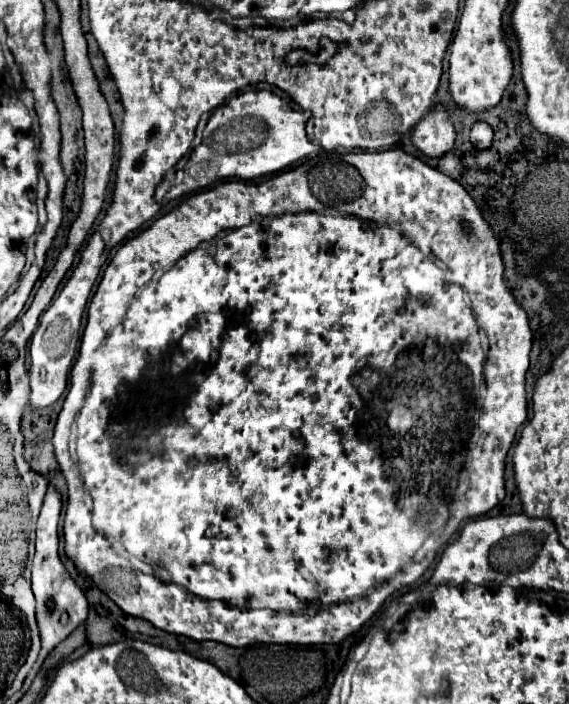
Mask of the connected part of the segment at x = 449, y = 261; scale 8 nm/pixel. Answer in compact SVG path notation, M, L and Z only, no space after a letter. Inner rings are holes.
M383 150L383 152L355 152L355 154L321 154L321 156L315 156L315 158L309 158L309 160L305 160L305 162L303 162L303 164L301 164L301 166L297 166L297 168L293 168L293 170L287 170L287 172L281 172L281 174L277 174L277 176L271 176L271 178L267 178L267 180L263 180L263 182L257 182L257 184L247 184L247 182L239 182L239 180L233 180L233 182L221 182L221 184L217 184L217 186L215 186L215 188L211 188L211 190L203 190L203 191L200 191L200 192L197 192L197 193L195 193L195 194L193 194L193 195L191 195L191 196L189 196L189 197L188 197L188 198L187 198L187 199L185 199L185 202L183 202L183 204L181 204L181 206L177 206L177 208L175 208L175 210L171 210L171 212L169 212L169 214L165 214L165 216L161 216L161 218L159 218L159 220L155 220L155 222L153 222L153 224L151 224L151 226L149 226L149 228L147 228L147 230L143 230L143 232L141 232L141 234L139 234L139 236L135 236L135 238L131 238L131 240L129 240L129 242L125 242L125 244L123 244L123 246L121 246L121 248L119 248L119 250L117 250L117 254L115 254L115 256L113 256L113 260L111 260L111 262L109 262L109 266L107 266L107 268L105 268L105 272L103 272L103 278L101 278L101 282L99 282L99 286L97 286L97 292L95 292L95 296L93 296L93 300L91 300L91 304L89 304L89 307L88 307L88 314L87 314L87 326L85 326L85 332L83 332L83 338L81 338L81 348L79 348L79 358L77 358L77 362L75 362L75 364L73 364L73 370L71 370L71 388L69 388L69 392L67 392L67 398L65 398L65 402L63 402L63 408L61 408L61 412L59 412L59 416L57 416L57 424L55 424L55 432L53 432L53 440L51 440L51 442L53 442L53 448L55 448L55 458L57 458L57 462L59 462L59 468L61 468L61 472L63 472L63 476L65 476L65 480L67 480L67 488L69 488L69 504L67 504L67 514L65 514L65 524L63 524L63 536L65 536L65 554L67 554L67 558L71 558L71 560L73 560L73 564L75 564L75 568L77 568L77 570L79 570L79 572L85 572L85 574L87 574L87 576L89 576L89 578L91 578L91 580L93 580L93 582L95 582L95 586L97 586L97 588L99 588L99 590L101 590L101 592L105 592L105 594L107 594L107 596L109 596L109 598L111 598L111 600L113 600L113 602L115 602L115 604L117 604L117 606L119 606L119 608L121 608L121 610L123 610L123 612L125 612L125 614L129 614L129 616L135 616L135 618L143 618L143 620L147 620L147 622L151 622L151 624L153 624L153 626L155 626L155 628L161 628L161 630L165 630L165 632L169 632L169 634L181 634L181 636L187 636L187 638L193 638L193 640L215 640L215 642L221 642L221 644L227 644L227 646L233 646L233 648L243 648L243 646L249 646L249 644L255 644L255 642L263 642L263 644L301 644L301 646L309 646L309 644L339 644L339 642L343 642L343 640L345 640L345 638L347 638L347 636L353 636L353 634L355 634L355 632L359 632L359 630L361 630L361 626L363 626L363 624L365 624L365 622L367 622L367 620L369 620L369 618L371 618L371 616L373 616L373 614L375 614L375 612L377 612L377 610L379 610L379 608L381 608L381 604L383 604L383 602L385 602L385 598L387 598L387 596L391 596L391 594L393 594L393 593L394 593L394 592L395 592L395 591L397 591L397 590L400 590L400 589L402 589L402 588L404 588L404 587L408 587L408 586L411 586L411 585L412 585L412 584L414 584L414 583L415 583L415 580L419 580L419 578L421 578L421 576L423 576L423 572L425 572L425 570L427 570L427 568L429 568L429 566L430 566L430 564L431 564L431 563L432 563L432 562L433 562L433 561L434 561L434 559L435 559L435 557L436 557L436 555L437 555L437 552L438 552L438 551L439 551L439 549L441 549L441 546L444 546L444 545L446 545L446 544L448 544L448 542L449 542L449 540L450 540L450 538L451 538L451 534L453 534L453 532L455 532L455 530L458 530L458 529L459 529L459 527L460 527L460 525L461 525L461 522L463 522L463 520L465 520L465 518L473 518L473 516L481 516L481 514L487 514L487 513L488 513L488 512L489 512L489 510L491 510L491 508L495 508L495 506L497 506L497 504L499 504L499 502L501 502L501 500L503 500L503 498L505 498L505 478L503 478L503 470L505 470L505 456L507 456L507 452L509 452L509 448L511 448L511 444L513 444L513 440L515 440L515 434L517 434L517 428L519 428L519 426L521 426L521 424L523 424L523 422L525 422L525 420L527 420L527 392L525 392L525 374L527 374L527 368L529 368L529 352L531 352L531 336L533 336L533 334L531 334L531 328L529 328L529 320L527 320L527 312L525 312L525 310L523 310L523 308L521 308L521 306L519 306L519 304L517 304L517 300L515 300L515 296L513 296L513 294L511 294L511 290L509 290L509 288L507 288L507 286L505 286L505 280L503 280L503 262L501 262L501 254L499 254L499 242L497 242L497 240L495 240L495 236L493 236L493 232L491 232L491 228L489 228L489 224L487 224L487 222L485 222L485 218L483 218L483 214L481 214L481 210L479 210L479 208L477 208L477 204L475 204L475 200L473 200L473 198L471 198L471 196L469 196L469 194L467 194L467 190L465 190L465 188L463 188L463 186L461 186L461 184L459 184L459 182L457 182L457 180L453 180L453 178L451 178L451 176L447 176L447 174L441 174L441 172L439 172L439 170L435 170L435 168L431 168L431 166L427 166L427 164L425 164L425 162L421 162L421 160L419 160L419 158L415 158L415 156L411 156L411 154L407 154L407 152L403 152L403 150ZM335 210L337 210L337 212L339 212L339 214L337 214L337 216L329 216L329 214L331 214L331 212L335 212ZM253 214L259 214L259 216L269 216L269 214L273 214L273 216L275 216L275 218L263 218L263 220L259 220L259 222L251 222L251 224L247 224L247 218L249 218L249 216L253 216ZM463 220L465 220L465 224L469 224L469 226L465 226L465 232L463 232L463 230L461 230L461 224L463 224ZM221 230L229 230L229 232L227 232L227 234L225 234L225 236L223 236L223 238L215 238L215 236L217 236L217 234L219 234L219 232L221 232ZM421 250L423 250L423 252L425 252L425 254L429 254L429 256L431 256L431 258L433 258L433 260L437 260L437 262L439 262L439 264L443 264L443 266L447 266L447 268L449 268L449 272L451 272L451 282L453 282L453 284L457 284L457 286L453 286L453 284L451 284L451 282L447 282L447 276L445 276L445 270L441 270L441 268L439 268L439 266L437 266L437 264L435 264L435 262L433 262L433 260L431 260L431 258L427 258L427 256L425 256L425 254L423 254L423 252L421 252ZM405 356L407 356L407 358L409 358L409 356L411 356L411 358L415 358L415 360L417 360L417 358L423 358L423 360L419 360L419 362L423 362L423 366L425 366L425 368L427 368L427 366L429 366L429 364L431 364L431 366L429 366L429 368L431 368L431 370L419 370L419 364L415 364L415 366L407 366L407 368L405 368ZM477 424L479 424L479 428L480 428L480 430L481 430L481 431L482 431L482 432L483 432L483 434L484 434L484 435L485 435L485 444L482 444L482 446L481 446L481 442L479 442L479 436L477 436L477 442L475 442L475 446L473 446L473 448L471 448L471 438L473 438L473 436L475 436L475 430L477 430ZM74 435L76 435L76 441L77 441L77 452L76 452L76 451L75 451L75 453L74 453L74 452L73 452L73 451L72 451L72 449L70 449L70 447L69 447L69 446L67 446L67 444L69 444L69 441L70 441L70 438L71 438L71 436L74 436ZM393 460L397 460L397 462L407 462L407 468L403 468L403 466L397 466L397 470L395 470L395 468L393 468L393 466L395 466L395 464L393 464ZM469 461L470 461L470 465L471 465L471 463L473 463L473 461L474 461L474 465L475 465L475 466L474 466L474 468L473 468L473 470L471 470L471 471L469 471L469 472L468 472L468 477L469 477L469 489L468 489L468 490L467 490L467 487L468 487L468 481L467 481L467 478L468 478L468 477L466 477L466 475L465 475L465 474L467 474L467 464L469 464ZM119 568L125 568L125 570L127 570L127 574L125 574L125 572L123 572L123 574L119 574ZM381 582L383 582L383 586L379 586L379 588L373 588L373 590L371 590L371 592L367 592L367 594L365 594L365 596L361 596L361 594L363 594L363 592L365 592L365 590L369 590L369 588L371 588L371 586L377 586L377 584L381 584ZM331 602L337 602L337 604L333 604L333 606L329 606L329 610L315 610L315 612L299 612L299 614L289 614L289 612L297 612L297 610L301 610L301 608L309 608L309 606L313 606L313 604L331 604Z

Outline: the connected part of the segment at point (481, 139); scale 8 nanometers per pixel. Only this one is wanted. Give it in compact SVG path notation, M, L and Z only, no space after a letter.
M475 122L471 128L471 144L475 150L487 150L493 144L493 130L487 122Z

